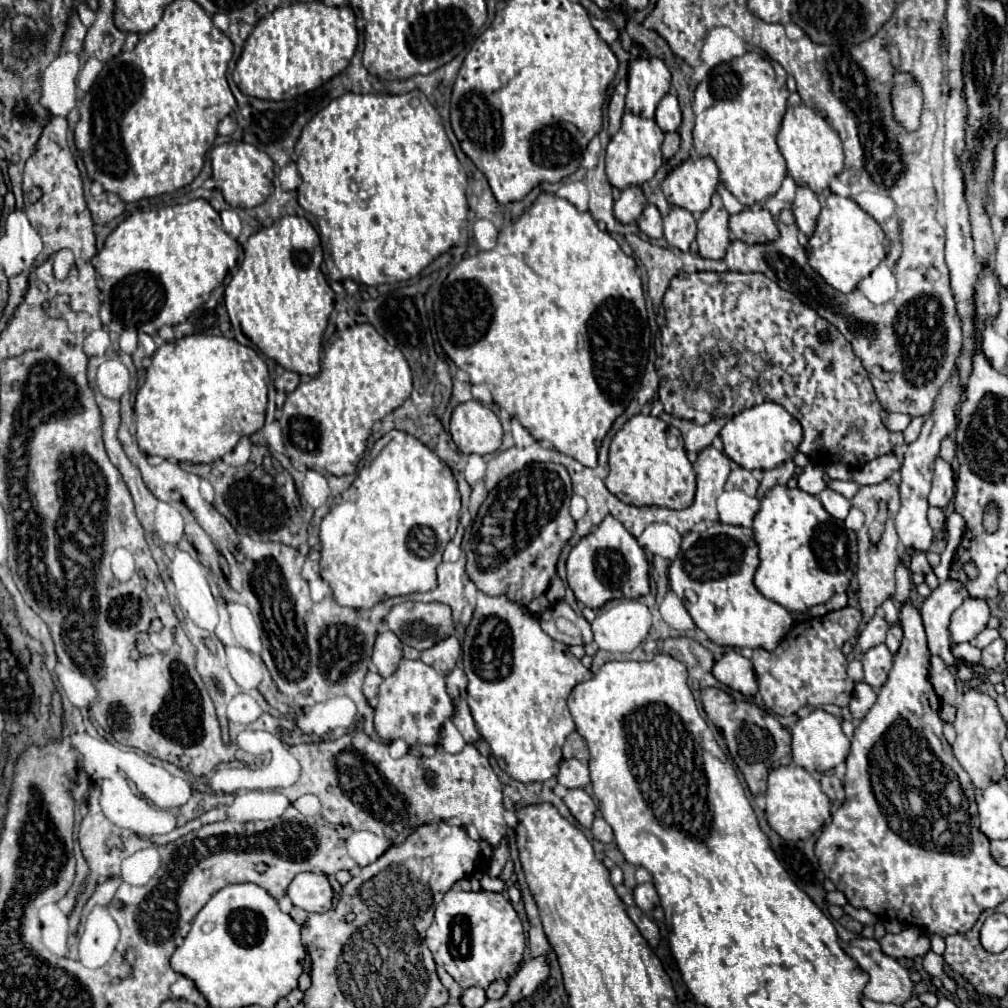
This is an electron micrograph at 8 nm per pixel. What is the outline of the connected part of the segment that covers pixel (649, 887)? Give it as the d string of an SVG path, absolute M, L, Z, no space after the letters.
M638 884L634 888L634 902L640 910L650 914L660 904L660 898L658 898L658 892L656 892L654 884Z

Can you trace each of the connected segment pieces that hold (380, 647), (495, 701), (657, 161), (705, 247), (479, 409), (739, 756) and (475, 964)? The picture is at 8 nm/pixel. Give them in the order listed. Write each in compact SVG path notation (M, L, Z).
M390 630L380 632L374 644L374 654L372 654L372 662L376 664L378 672L382 678L388 678L396 672L398 662L402 660L402 642L396 634L392 634Z
M478 592L478 606L462 642L462 650L462 664L468 678L466 702L498 766L518 782L546 782L554 778L562 762L562 746L568 734L576 730L566 700L576 684L592 678L592 672L570 654L566 644L550 638L534 616L526 614L520 604L510 602L506 596L492 598Z
M626 112L622 116L620 130L612 136L612 140L606 148L606 176L608 176L608 182L618 190L626 190L630 186L642 186L644 182L648 182L664 162L662 152L660 152L662 140L664 140L664 132L660 130L660 126L654 120L640 118L636 114Z
M718 194L712 198L712 206L702 212L698 220L698 254L708 260L722 260L726 256L726 248L730 244L730 230L728 230L728 212L722 206Z
M468 400L458 404L450 418L450 436L464 454L492 454L502 444L502 426L498 416L480 404Z
M704 688L700 700L708 720L722 732L728 752L742 772L752 796L762 796L766 792L766 780L770 768L788 766L792 762L790 754L790 732L772 716L762 712L758 706L748 702L736 702L730 694L720 688Z
M458 888L448 890L438 904L434 924L428 928L424 942L434 954L436 964L444 966L462 990L470 986L486 990L494 980L512 978L522 964L526 948L522 922L504 894L486 890L466 892Z

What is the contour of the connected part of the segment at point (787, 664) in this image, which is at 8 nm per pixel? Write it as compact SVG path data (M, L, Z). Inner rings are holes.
M846 606L828 612L826 616L798 622L774 652L766 652L762 648L754 650L752 664L766 708L778 716L792 716L808 704L836 704L840 708L848 706L854 680L846 672L848 660L842 652L842 646L856 634L860 618L862 614L858 608Z

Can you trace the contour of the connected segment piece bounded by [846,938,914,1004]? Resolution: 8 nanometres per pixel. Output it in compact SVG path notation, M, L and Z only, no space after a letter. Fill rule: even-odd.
M856 938L846 946L846 952L870 974L864 996L874 1002L904 1004L914 996L914 984L908 970L880 950L880 944L870 938Z

